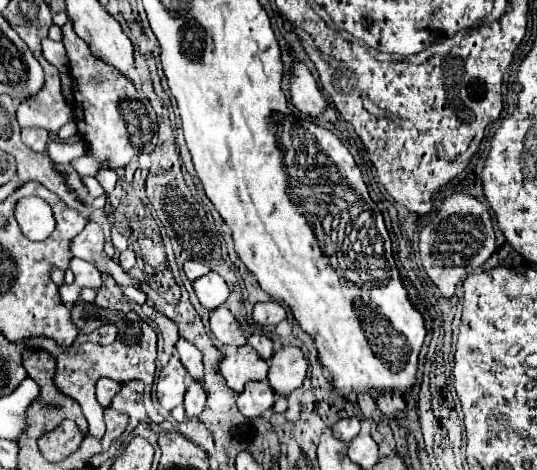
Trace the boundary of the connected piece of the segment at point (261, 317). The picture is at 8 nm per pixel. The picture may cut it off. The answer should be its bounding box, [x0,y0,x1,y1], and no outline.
[253,301,287,325]

